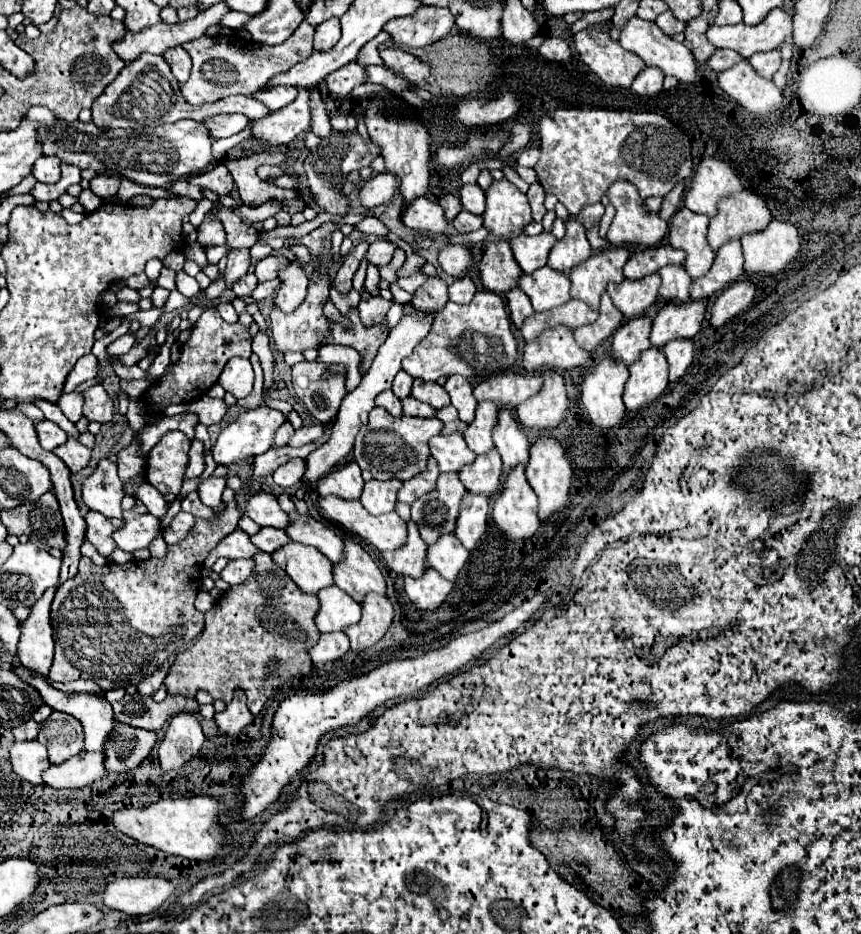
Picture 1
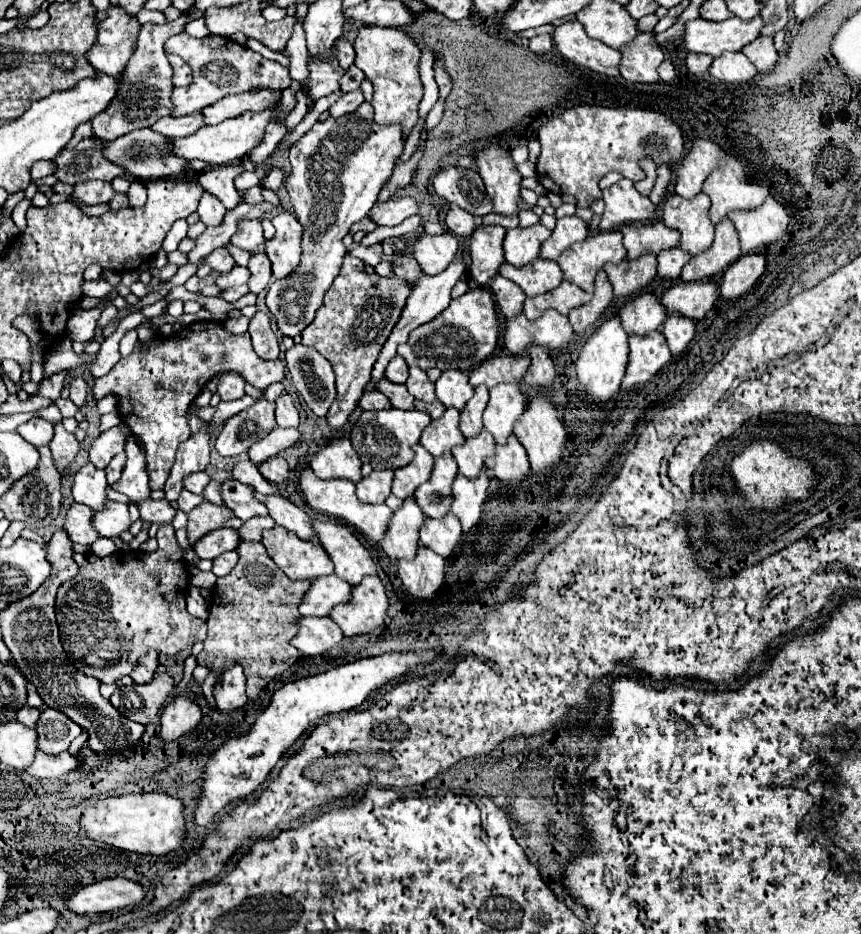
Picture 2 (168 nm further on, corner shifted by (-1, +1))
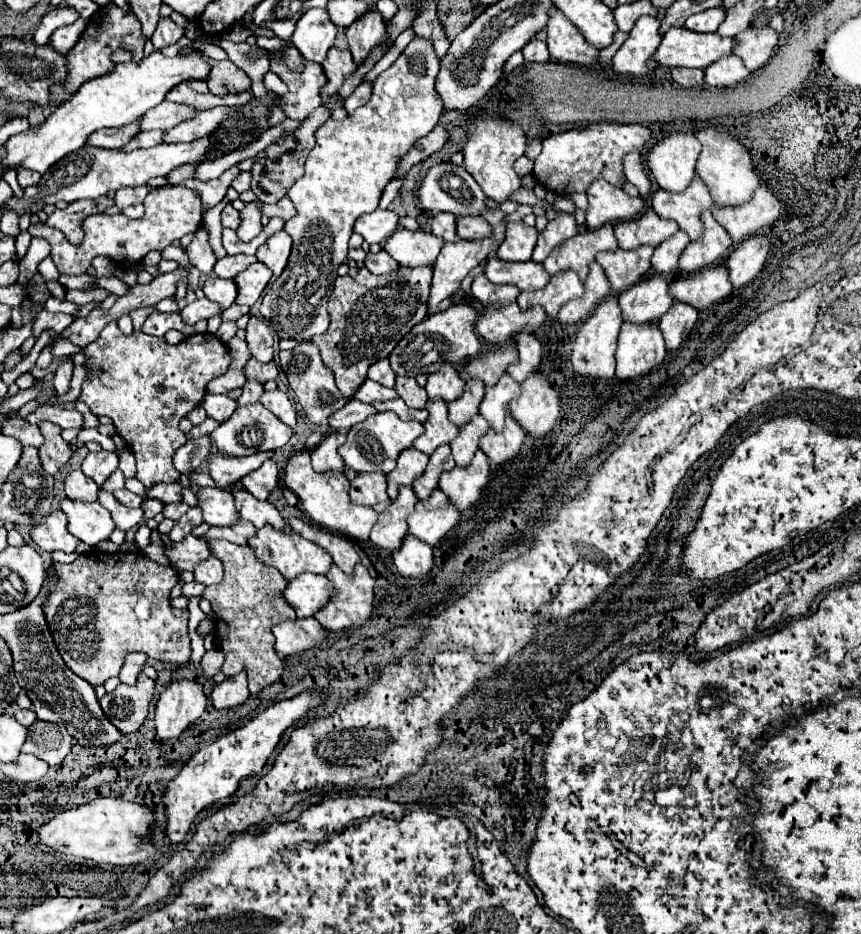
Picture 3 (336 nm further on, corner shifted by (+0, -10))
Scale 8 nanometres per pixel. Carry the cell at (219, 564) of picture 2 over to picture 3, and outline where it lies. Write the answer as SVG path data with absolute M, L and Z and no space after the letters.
M207 559L203 563L199 563L195 569L195 581L203 583L203 585L213 585L219 583L223 579L223 563L219 563L219 559Z

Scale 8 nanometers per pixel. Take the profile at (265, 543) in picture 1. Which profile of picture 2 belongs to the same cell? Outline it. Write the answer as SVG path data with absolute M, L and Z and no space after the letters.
M252 516L238 528L238 534L242 540L260 540L262 530L272 526L274 526L274 520L270 516Z

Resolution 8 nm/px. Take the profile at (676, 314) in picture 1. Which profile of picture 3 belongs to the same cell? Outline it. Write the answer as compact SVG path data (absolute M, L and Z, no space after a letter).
M711 267L697 275L679 277L669 285L669 295L673 297L673 301L687 303L697 311L705 311L717 305L729 293L731 285L725 267Z

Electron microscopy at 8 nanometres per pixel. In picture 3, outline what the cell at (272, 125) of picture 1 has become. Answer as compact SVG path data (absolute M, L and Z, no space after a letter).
M207 137L207 139L195 139L195 143L161 143L159 147L149 147L149 149L135 149L135 151L109 151L109 149L99 149L91 145L83 145L79 151L73 151L71 155L65 155L65 159L59 159L47 175L41 177L39 185L27 187L25 197L13 197L5 203L5 209L15 209L19 215L29 207L31 213L37 213L43 209L43 205L57 203L57 201L79 201L79 199L97 199L101 195L107 195L109 191L117 191L123 187L139 187L147 185L149 179L169 175L173 169L185 165L185 163L195 163L201 165L203 161L213 159L217 143Z

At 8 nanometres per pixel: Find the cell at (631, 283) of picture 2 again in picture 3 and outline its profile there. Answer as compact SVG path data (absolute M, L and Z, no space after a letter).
M639 247L635 251L617 249L611 253L599 253L597 263L603 267L611 283L611 293L621 295L637 281L641 281L643 275L647 275L651 269L651 255L653 247Z

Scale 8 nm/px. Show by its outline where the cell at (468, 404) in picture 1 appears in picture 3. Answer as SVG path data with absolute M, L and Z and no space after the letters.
M447 363L437 373L429 375L425 385L429 399L443 399L445 403L451 403L451 399L457 399L459 395L463 395L463 387L465 387L465 381Z

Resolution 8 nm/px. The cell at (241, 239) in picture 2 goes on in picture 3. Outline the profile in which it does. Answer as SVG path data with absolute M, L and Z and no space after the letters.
M247 203L247 207L241 211L241 225L237 231L237 237L241 241L251 241L261 233L261 213L257 203Z

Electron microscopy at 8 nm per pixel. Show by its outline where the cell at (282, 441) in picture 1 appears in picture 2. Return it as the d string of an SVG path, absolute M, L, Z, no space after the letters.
M284 394L276 398L276 420L282 428L296 428L298 426L298 410L290 398L290 394Z

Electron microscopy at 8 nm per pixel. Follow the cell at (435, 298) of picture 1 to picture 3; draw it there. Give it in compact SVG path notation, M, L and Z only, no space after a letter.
M379 251L377 255L371 255L371 253L367 255L365 267L375 275L389 275L391 271L397 271L401 265L395 263L395 259L391 259L391 255L387 255L385 251Z

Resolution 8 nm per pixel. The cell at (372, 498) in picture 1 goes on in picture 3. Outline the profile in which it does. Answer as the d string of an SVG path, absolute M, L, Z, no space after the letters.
M359 473L351 481L351 503L373 507L377 503L389 501L387 497L387 479L383 473Z

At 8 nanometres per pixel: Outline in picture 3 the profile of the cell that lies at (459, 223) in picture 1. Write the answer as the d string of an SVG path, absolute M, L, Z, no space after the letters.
M437 213L433 217L431 231L433 231L433 235L437 235L437 237L441 237L445 241L455 241L457 239L455 223L457 223L455 215L451 215L451 213Z

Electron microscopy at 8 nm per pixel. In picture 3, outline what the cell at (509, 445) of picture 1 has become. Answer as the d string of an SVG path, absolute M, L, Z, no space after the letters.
M507 373L499 379L497 385L485 387L485 399L481 401L479 413L487 419L493 431L503 431L503 421L507 417L507 409L511 399L517 399L521 385L515 383Z

